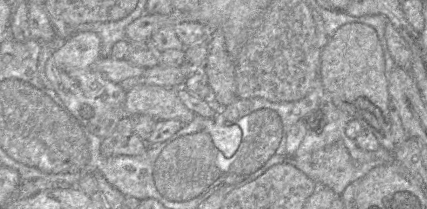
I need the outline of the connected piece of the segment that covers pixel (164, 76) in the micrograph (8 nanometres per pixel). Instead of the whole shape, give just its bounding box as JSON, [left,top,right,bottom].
[120,63,185,91]

